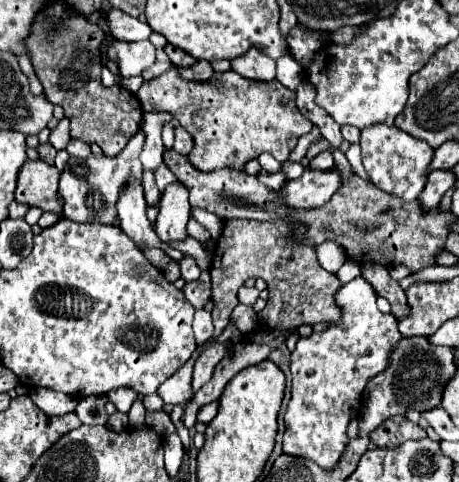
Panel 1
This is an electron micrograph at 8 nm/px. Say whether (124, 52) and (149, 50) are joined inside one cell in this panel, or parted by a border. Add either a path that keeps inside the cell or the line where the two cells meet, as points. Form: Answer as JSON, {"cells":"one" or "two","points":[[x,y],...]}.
{"cells":"one","points":[[148,56]]}

